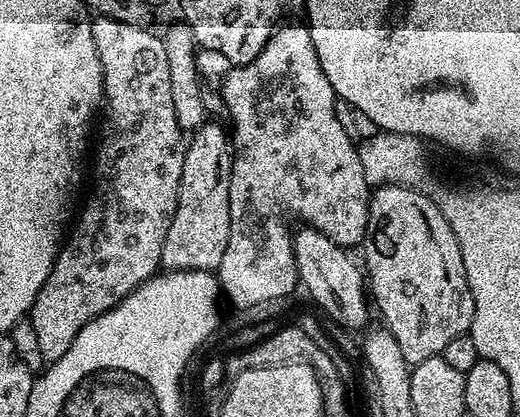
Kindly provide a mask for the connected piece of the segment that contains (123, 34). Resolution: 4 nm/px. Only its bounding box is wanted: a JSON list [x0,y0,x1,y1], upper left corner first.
[30,16,186,363]

